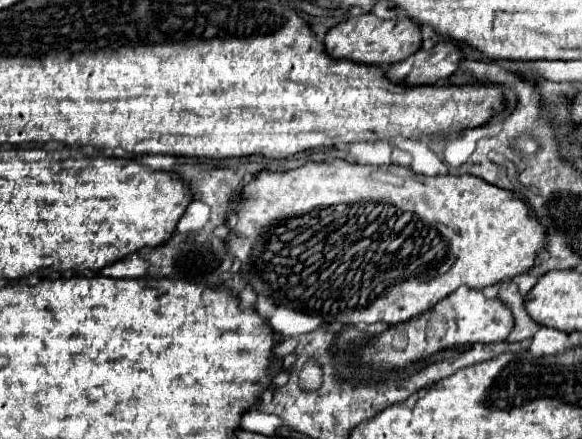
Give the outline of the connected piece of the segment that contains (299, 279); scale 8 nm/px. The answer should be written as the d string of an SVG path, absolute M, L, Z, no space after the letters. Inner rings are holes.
M343 159L335 161L323 161L323 163L305 163L299 169L285 171L285 173L269 173L263 171L259 173L251 183L247 183L241 191L243 199L237 203L237 225L231 229L227 235L227 247L229 251L239 259L241 269L239 273L243 275L249 285L253 285L257 295L271 297L277 305L289 307L293 301L295 311L305 311L317 317L323 317L327 321L339 321L343 325L363 325L363 323L377 323L385 321L389 325L409 321L413 317L419 317L433 309L433 305L447 295L451 295L455 289L461 285L467 285L471 289L481 289L487 285L497 285L501 281L513 279L521 273L527 273L539 255L539 251L545 247L545 225L535 219L531 209L527 209L525 201L521 199L519 193L505 191L499 187L493 187L485 183L483 179L471 177L471 175L435 175L435 177L425 177L417 175L407 167L399 165L361 165L361 163L349 163ZM379 179L397 179L399 185L379 181Z

